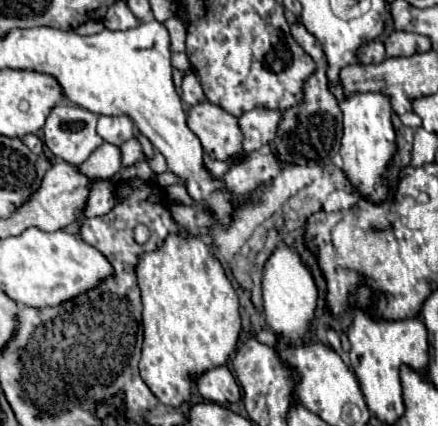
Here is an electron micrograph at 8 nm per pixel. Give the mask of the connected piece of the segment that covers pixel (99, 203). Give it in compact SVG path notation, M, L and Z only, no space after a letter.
M95 180L91 184L87 204L83 208L83 218L91 216L103 216L107 214L115 204L115 190L109 180Z

